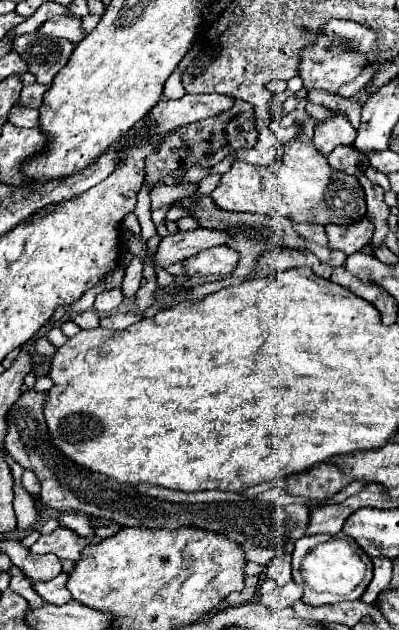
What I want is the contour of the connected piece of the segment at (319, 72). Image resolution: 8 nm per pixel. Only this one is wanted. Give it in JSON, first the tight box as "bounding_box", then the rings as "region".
{"bounding_box":[299,20,379,94],"region":[[[329,20],[319,30],[317,38],[309,46],[303,46],[299,52],[299,76],[305,82],[305,88],[307,90],[325,90],[325,92],[337,94],[337,90],[343,84],[353,82],[367,68],[367,64],[369,64],[367,52],[373,52],[377,48],[377,42],[379,42],[379,34],[375,30],[371,30],[369,26],[363,26],[353,20]]]}

